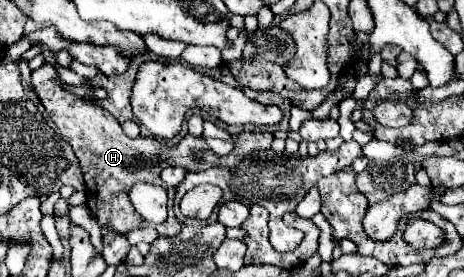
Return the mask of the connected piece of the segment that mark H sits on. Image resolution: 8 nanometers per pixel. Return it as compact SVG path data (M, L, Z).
M44 64L42 68L32 72L30 80L32 80L34 92L40 98L42 106L46 108L46 112L50 114L50 118L58 126L60 136L72 146L72 150L74 150L74 154L80 162L84 182L86 182L86 190L88 190L88 194L86 194L88 196L88 208L96 216L100 228L114 230L114 232L120 232L120 234L126 234L132 228L148 226L148 222L134 210L134 206L130 204L130 198L128 198L128 190L136 182L158 184L158 186L168 190L168 196L170 196L168 218L166 218L164 224L156 226L156 230L158 230L160 236L174 236L174 234L180 232L182 224L178 222L178 218L174 216L174 210L172 210L174 188L168 188L160 178L160 172L164 168L180 166L188 172L200 172L200 170L208 170L212 166L234 168L246 154L250 154L254 150L266 150L266 148L272 146L272 140L274 140L274 136L270 132L244 130L244 132L238 134L234 150L228 156L216 156L206 146L206 140L202 136L186 134L178 144L170 144L170 142L164 142L164 140L158 140L158 138L146 138L146 136L128 138L124 134L120 122L110 112L98 108L98 104L92 102L92 100L84 100L84 98L74 96L72 92L66 92L62 88L62 80L58 78L56 66Z

